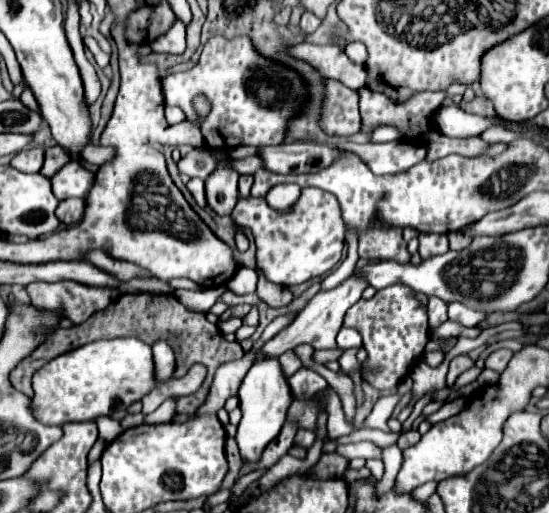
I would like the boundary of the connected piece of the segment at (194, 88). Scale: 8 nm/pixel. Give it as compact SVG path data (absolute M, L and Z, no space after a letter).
M214 36L206 42L198 64L180 74L170 74L162 80L162 94L166 106L178 106L188 120L194 120L192 98L206 94L212 102L212 112L202 122L202 136L206 148L231 150L239 145L266 146L284 140L288 120L306 102L306 88L294 70L272 64L254 52L250 38L226 40Z

